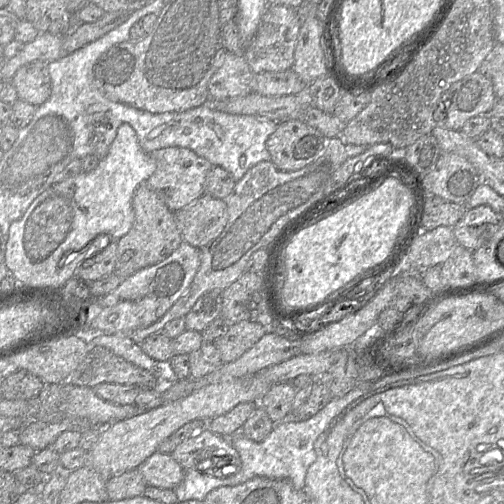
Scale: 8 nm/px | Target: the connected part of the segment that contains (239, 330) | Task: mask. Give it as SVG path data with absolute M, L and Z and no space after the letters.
M256 321L231 323L227 333L213 344L222 363L238 359L266 334L265 328Z

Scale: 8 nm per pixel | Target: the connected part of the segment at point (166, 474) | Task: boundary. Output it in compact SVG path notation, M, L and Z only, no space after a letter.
M155 452L137 468L148 486L175 489L184 479L184 469L171 456Z

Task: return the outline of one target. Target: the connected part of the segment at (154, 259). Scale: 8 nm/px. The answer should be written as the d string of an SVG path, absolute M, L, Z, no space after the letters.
M146 184L139 185L132 198L134 222L127 234L116 241L117 253L113 274L127 278L136 271L156 264L182 243L182 236L178 229L175 212L171 211L161 197Z

